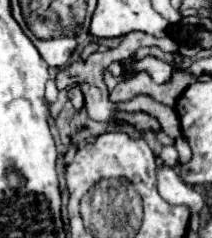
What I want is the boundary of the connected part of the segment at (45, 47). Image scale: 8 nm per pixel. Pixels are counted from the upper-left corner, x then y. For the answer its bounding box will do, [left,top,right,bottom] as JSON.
[30,38,78,66]

